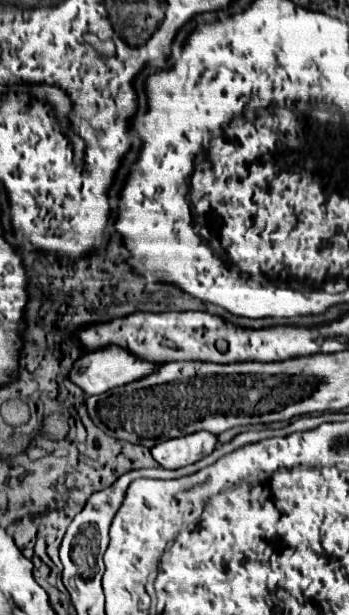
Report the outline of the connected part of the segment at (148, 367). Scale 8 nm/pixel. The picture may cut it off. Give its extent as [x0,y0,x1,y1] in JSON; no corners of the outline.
[69,346,161,396]

